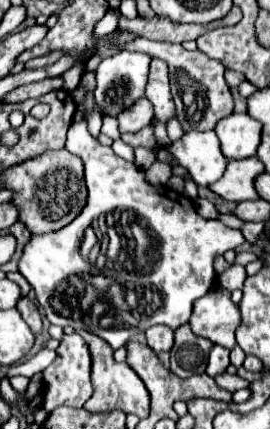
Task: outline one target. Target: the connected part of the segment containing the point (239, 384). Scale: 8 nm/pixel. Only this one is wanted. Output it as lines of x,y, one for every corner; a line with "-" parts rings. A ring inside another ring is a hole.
228,372
216,376
216,384
220,388
224,388
224,390
230,390
230,392
236,392
238,388
248,388
248,382
246,380
242,380
240,376
232,376

